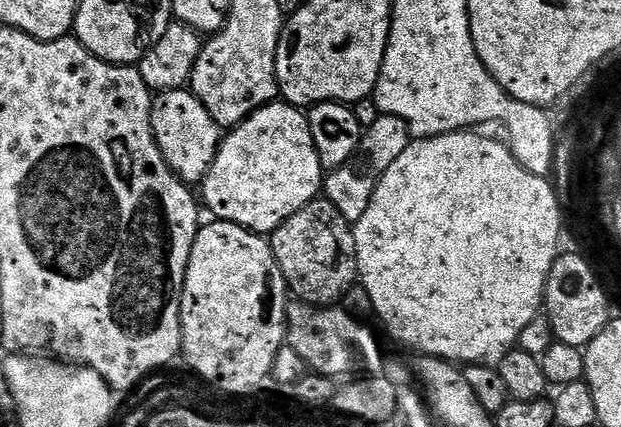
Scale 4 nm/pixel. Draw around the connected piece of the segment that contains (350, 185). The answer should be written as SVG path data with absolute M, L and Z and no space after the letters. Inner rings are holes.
M378 114L375 125L364 128L359 141L359 149L355 149L351 161L347 161L339 169L328 172L324 176L324 198L328 199L331 205L335 205L339 213L343 213L348 223L351 225L357 223L359 217L367 213L367 205L371 205L371 197L375 197L375 189L383 173L391 169L393 162L403 154L403 149L407 149L410 142L409 127L403 120L399 117Z

